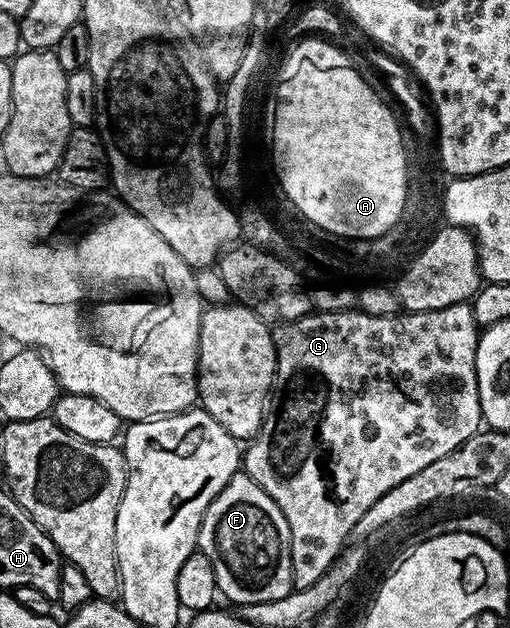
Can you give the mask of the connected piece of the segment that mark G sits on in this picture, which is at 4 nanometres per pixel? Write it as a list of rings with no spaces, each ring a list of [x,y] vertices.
[[[471,302],[455,303],[446,309],[433,311],[410,311],[378,317],[359,309],[351,311],[317,311],[313,310],[301,319],[290,319],[279,324],[280,328],[272,331],[272,340],[276,346],[276,376],[272,382],[270,398],[266,404],[264,420],[260,432],[242,451],[242,471],[266,492],[282,509],[282,517],[286,517],[286,525],[290,525],[290,561],[292,562],[293,588],[314,585],[332,564],[340,558],[345,550],[344,542],[356,530],[356,523],[394,485],[406,481],[406,477],[414,477],[418,469],[426,469],[438,457],[446,457],[458,445],[466,442],[471,435],[482,427],[480,414],[480,394],[478,393],[478,377],[476,376],[476,344],[478,342],[478,324],[472,312]]]

